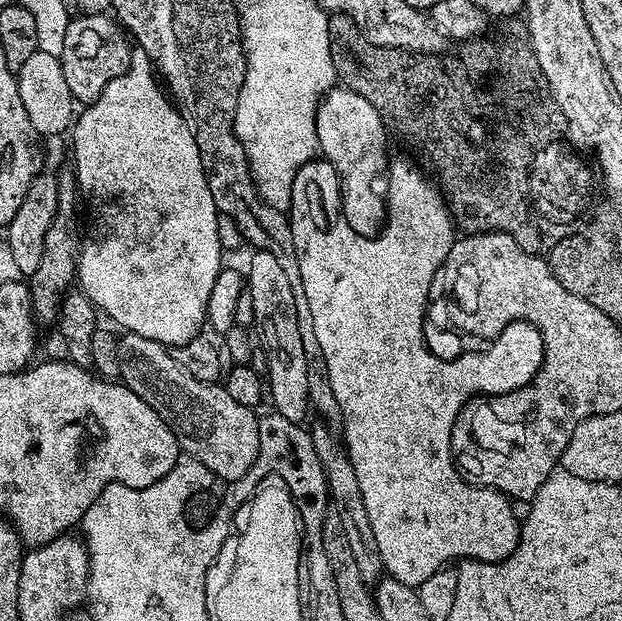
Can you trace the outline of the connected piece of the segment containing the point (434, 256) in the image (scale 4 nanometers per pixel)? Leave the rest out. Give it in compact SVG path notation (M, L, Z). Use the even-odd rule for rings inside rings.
M314 159L308 161L303 167L299 167L299 171L295 175L295 183L291 187L291 203L287 210L287 216L289 218L289 226L291 227L291 239L293 240L293 246L297 252L297 262L299 263L299 275L303 279L303 295L307 299L307 307L311 307L311 323L315 326L315 336L319 338L319 348L323 350L323 359L327 363L327 375L331 379L331 391L335 395L335 403L339 403L339 411L343 415L343 427L345 432L343 434L343 445L347 450L350 463L354 465L355 476L359 481L359 490L362 492L363 504L367 509L367 517L370 520L371 531L374 532L375 542L378 543L378 551L381 556L382 563L384 565L384 572L388 576L399 579L399 583L407 583L414 587L421 585L423 579L429 578L431 575L435 575L435 571L446 568L450 563L460 562L462 559L472 559L474 561L502 561L507 559L515 551L515 547L519 543L521 538L521 526L519 524L519 517L513 514L513 508L515 508L514 502L510 498L506 497L504 493L497 492L496 489L487 489L483 485L473 485L470 481L465 480L460 473L457 472L457 466L453 464L453 425L457 422L457 416L461 414L461 408L465 406L465 402L471 400L473 397L480 397L482 395L492 395L495 393L510 393L515 391L519 387L523 387L529 381L534 380L540 374L541 364L545 358L545 348L543 347L543 335L541 330L536 329L536 327L529 321L516 321L511 323L504 331L500 333L499 336L492 338L491 343L486 347L482 353L468 353L468 351L462 352L457 358L453 358L450 361L444 361L443 359L436 358L435 355L428 350L425 345L424 339L424 329L427 322L427 316L425 316L425 304L429 301L429 293L431 297L431 290L434 288L437 273L441 269L441 264L447 259L447 255L451 251L453 242L455 240L455 226L453 223L452 216L449 212L448 205L445 204L444 196L436 184L432 180L429 181L412 165L409 161L397 161L394 160L392 164L388 166L387 169L387 188L385 191L385 219L383 222L383 228L376 235L362 235L356 233L353 228L347 223L345 214L341 211L341 179L337 176L335 167L330 163L330 161L324 159Z

